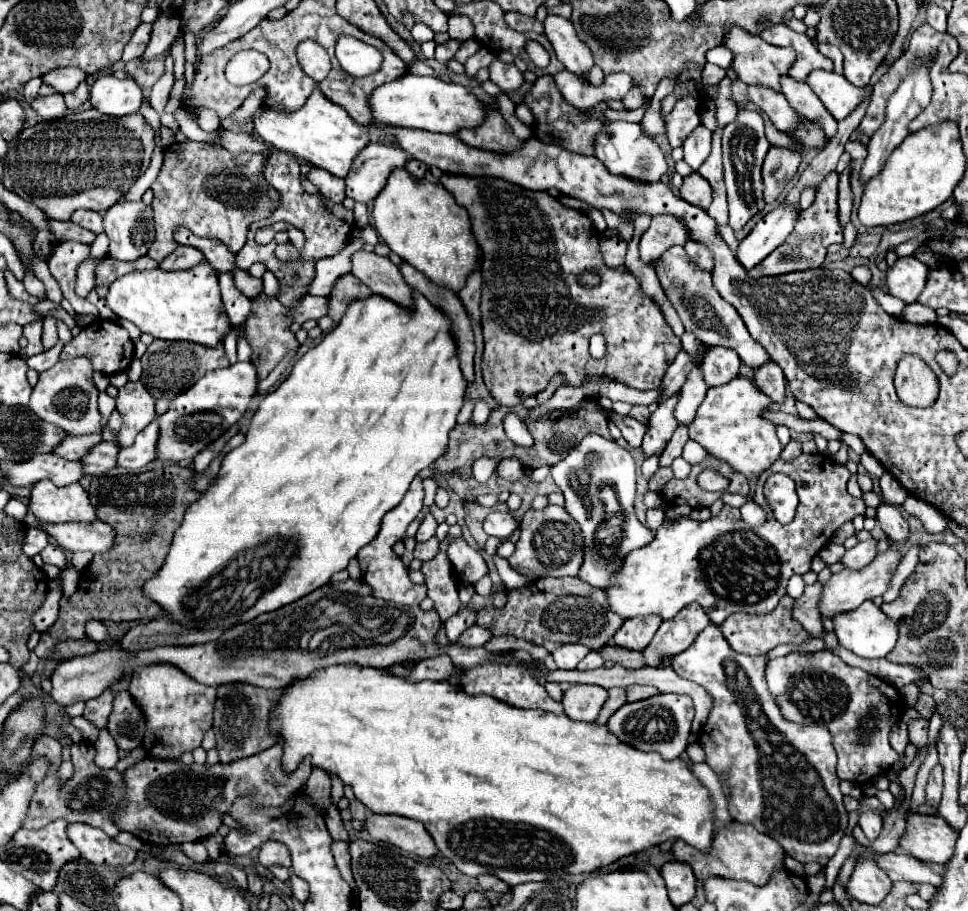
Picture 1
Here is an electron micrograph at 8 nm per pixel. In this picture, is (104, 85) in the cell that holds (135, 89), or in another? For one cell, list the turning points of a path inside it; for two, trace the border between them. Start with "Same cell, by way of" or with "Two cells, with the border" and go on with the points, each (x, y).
Same cell, by way of (122, 84)

